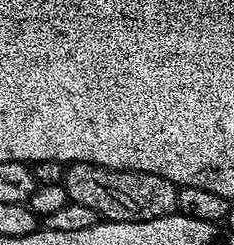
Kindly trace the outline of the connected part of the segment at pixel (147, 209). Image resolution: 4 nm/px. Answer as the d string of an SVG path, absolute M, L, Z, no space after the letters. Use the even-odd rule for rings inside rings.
M72 162L65 167L62 185L66 187L66 197L69 201L92 208L92 212L96 212L99 219L107 222L147 222L178 213L178 187L172 180L148 172L113 170L87 162Z

